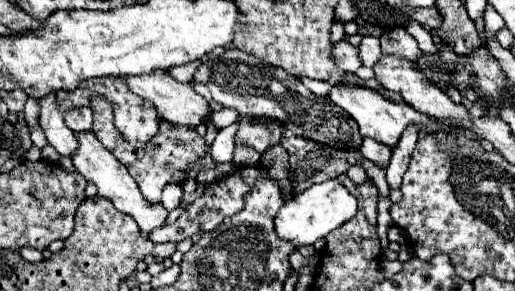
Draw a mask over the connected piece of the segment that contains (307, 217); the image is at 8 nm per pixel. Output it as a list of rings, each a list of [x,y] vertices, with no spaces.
[[[331,178],[321,184],[313,184],[305,192],[287,200],[275,216],[275,230],[281,238],[291,240],[295,246],[315,244],[335,228],[349,222],[355,214],[357,214],[357,198],[349,194],[349,190],[343,188],[343,184],[339,184],[337,178]]]

